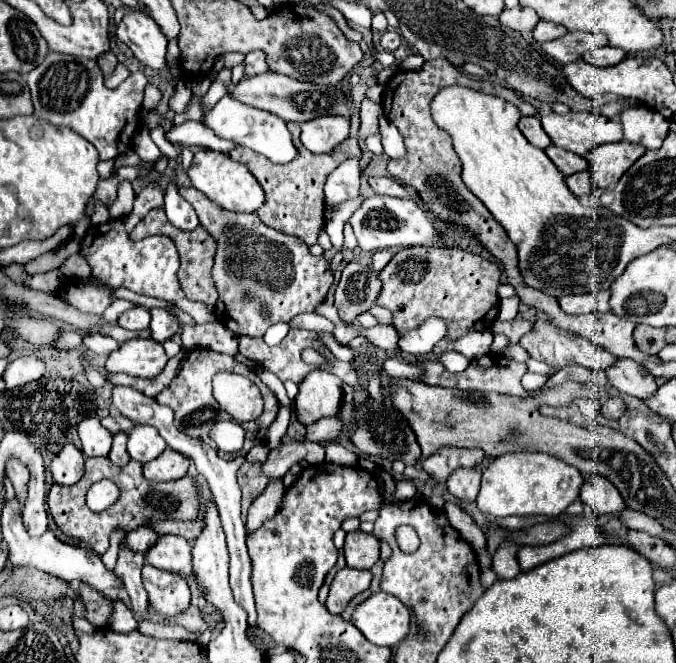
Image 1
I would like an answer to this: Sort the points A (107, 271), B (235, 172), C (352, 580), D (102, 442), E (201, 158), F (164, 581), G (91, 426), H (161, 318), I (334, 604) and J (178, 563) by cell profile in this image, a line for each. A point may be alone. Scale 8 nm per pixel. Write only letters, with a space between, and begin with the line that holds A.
A
B E
C I
D G
F
H
J

